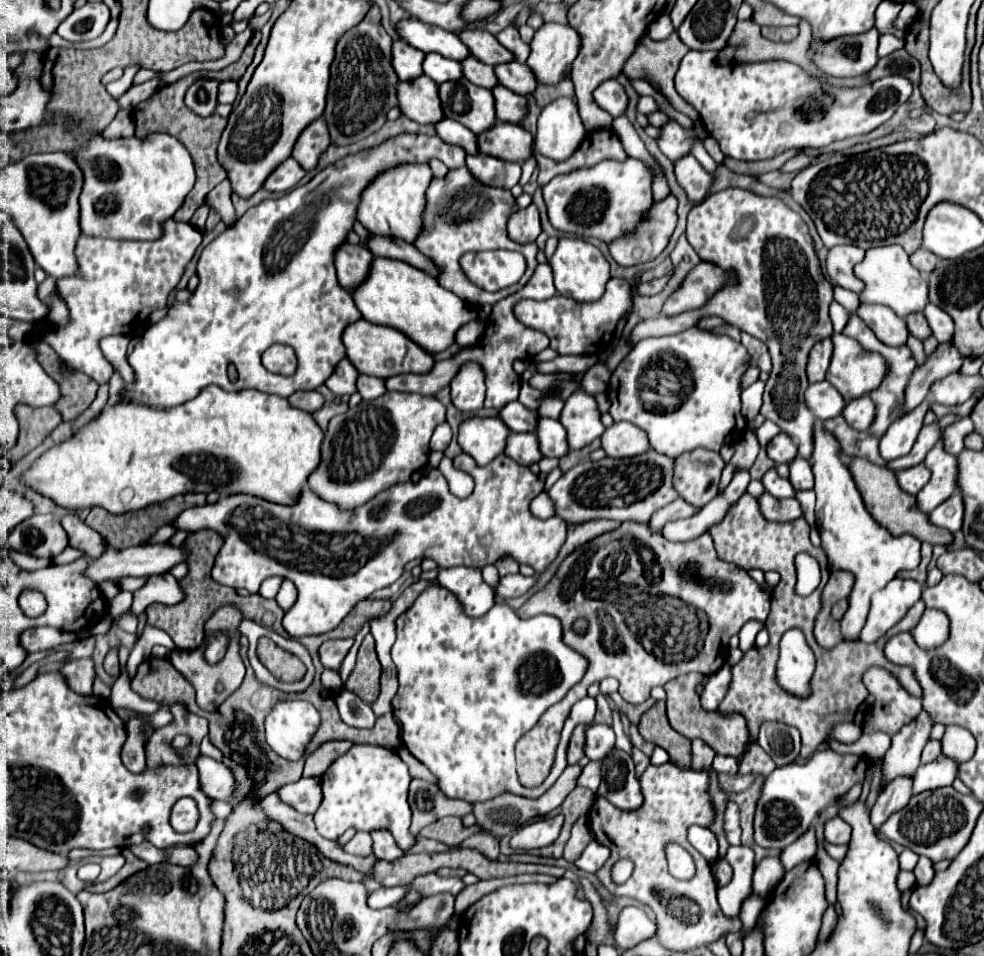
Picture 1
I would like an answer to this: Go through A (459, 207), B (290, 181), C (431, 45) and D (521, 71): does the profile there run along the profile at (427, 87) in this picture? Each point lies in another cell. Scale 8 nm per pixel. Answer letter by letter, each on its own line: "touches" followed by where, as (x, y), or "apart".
A: apart
B: apart
C: apart
D: apart

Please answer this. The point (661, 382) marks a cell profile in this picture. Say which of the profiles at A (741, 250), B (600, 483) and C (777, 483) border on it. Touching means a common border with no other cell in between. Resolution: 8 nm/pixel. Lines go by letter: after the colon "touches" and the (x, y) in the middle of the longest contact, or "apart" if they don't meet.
A: touches (664, 335)
B: touches (663, 454)
C: apart

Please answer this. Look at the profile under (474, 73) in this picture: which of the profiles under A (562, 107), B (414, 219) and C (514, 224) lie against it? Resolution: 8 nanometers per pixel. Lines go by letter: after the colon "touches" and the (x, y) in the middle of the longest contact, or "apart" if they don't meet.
A: apart
B: apart
C: apart

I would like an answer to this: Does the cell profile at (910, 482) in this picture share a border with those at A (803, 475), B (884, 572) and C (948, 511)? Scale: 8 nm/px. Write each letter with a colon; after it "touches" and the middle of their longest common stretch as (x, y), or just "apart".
A: apart
B: apart
C: apart

